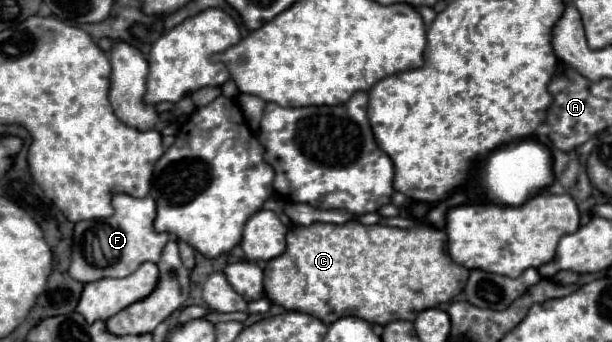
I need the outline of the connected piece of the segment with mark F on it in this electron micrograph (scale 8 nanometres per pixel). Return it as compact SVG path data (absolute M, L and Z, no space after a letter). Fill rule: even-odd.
M118 193L112 199L114 215L108 219L96 221L80 221L74 229L74 245L72 245L72 263L70 263L70 277L82 283L92 283L104 277L128 277L134 273L142 263L160 259L164 245L168 243L168 233L154 231L154 217L156 217L156 203L152 197L132 197L126 193Z

